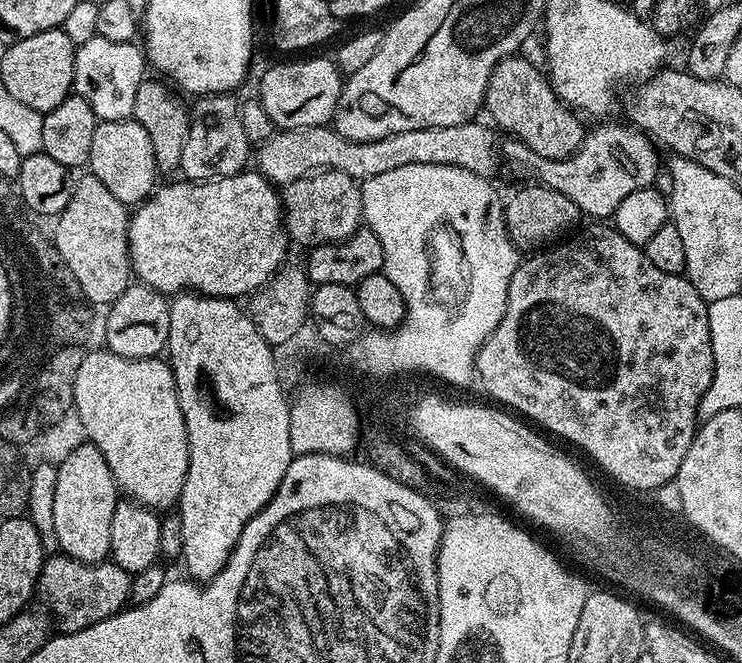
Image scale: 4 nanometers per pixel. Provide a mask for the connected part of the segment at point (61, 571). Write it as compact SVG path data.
M63 554L52 555L44 561L36 592L48 603L47 611L57 625L60 623L61 633L86 630L86 626L94 626L94 622L110 618L129 603L133 573L122 570L122 566L111 562L87 564Z

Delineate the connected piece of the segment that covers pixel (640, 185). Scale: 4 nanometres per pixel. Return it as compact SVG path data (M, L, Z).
M600 122L596 129L585 131L584 141L578 146L578 150L574 155L568 156L565 160L544 160L540 156L534 155L523 142L508 142L512 144L503 145L502 152L509 156L512 160L517 160L526 171L529 177L535 178L541 184L549 184L554 190L558 190L558 194L566 194L566 198L570 198L570 202L574 202L574 206L580 208L581 213L588 218L610 218L616 212L618 202L622 202L622 198L634 194L634 190L642 190L655 185L656 176L662 171L660 164L660 156L657 145L649 140L639 128L624 124L604 124L608 122Z

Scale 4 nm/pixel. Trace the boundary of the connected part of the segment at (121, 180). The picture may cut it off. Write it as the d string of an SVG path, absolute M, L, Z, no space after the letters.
M135 118L99 121L94 130L87 167L90 169L91 175L96 176L98 182L102 182L102 186L106 186L106 190L110 190L110 194L114 194L114 198L118 198L118 202L122 202L126 206L143 204L152 195L158 184L156 181L156 176L158 177L156 142L153 133Z

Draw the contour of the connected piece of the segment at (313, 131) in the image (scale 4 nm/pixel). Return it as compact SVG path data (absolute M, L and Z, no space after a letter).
M469 122L467 124L459 124L458 126L430 126L429 128L423 128L422 130L402 130L402 134L390 134L386 138L378 138L374 142L354 142L353 140L347 140L346 138L342 138L339 134L337 134L335 127L332 126L306 126L305 128L276 130L273 131L272 137L268 140L259 141L257 148L260 149L258 149L257 152L255 149L254 164L258 169L260 175L266 177L267 180L271 180L273 185L276 186L289 184L290 182L294 182L298 178L302 178L303 176L310 176L313 172L318 172L321 170L341 172L342 174L346 174L347 176L352 177L352 179L357 182L363 182L369 180L370 178L374 178L374 174L383 174L386 170L395 170L395 168L398 166L410 166L411 164L453 164L454 166L462 166L462 170L470 170L474 174L487 177L489 174L492 174L488 172L492 172L496 168L496 152L498 156L498 144L496 148L497 133L493 131L493 129L489 127L487 123L484 123L485 125L480 123L481 122Z

